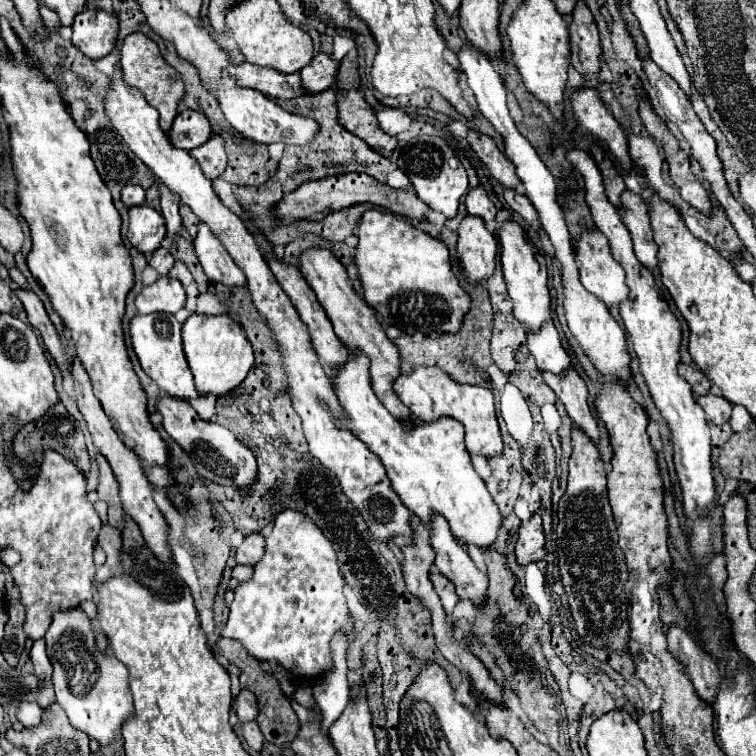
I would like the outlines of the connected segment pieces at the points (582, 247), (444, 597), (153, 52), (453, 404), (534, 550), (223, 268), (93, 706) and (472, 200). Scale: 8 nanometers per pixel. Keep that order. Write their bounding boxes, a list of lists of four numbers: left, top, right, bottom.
[[576,232,628,310],[430,570,460,616],[120,32,184,132],[394,366,502,456],[516,514,544,564],[194,222,246,286],[44,608,134,746],[466,186,496,224]]

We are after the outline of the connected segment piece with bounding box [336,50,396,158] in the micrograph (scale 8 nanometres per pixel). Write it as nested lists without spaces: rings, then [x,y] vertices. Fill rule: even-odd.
[[[356,50],[348,52],[342,60],[340,60],[340,68],[338,68],[338,80],[336,80],[336,100],[338,100],[338,122],[348,130],[352,132],[354,136],[362,138],[370,148],[374,148],[378,154],[382,156],[390,156],[396,148],[396,138],[392,136],[386,136],[380,128],[378,128],[378,120],[376,120],[376,114],[374,110],[368,106],[368,102],[364,100],[364,96],[360,94],[360,78],[358,78],[358,64],[356,64]]]

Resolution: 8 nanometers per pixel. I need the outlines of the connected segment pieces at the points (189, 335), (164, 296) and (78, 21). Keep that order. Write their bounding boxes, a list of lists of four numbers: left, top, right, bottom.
[[182,314,254,398],[136,276,186,314],[72,8,118,60]]

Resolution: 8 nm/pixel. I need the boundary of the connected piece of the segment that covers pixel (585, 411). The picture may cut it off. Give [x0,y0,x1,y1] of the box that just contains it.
[542,368,600,444]

